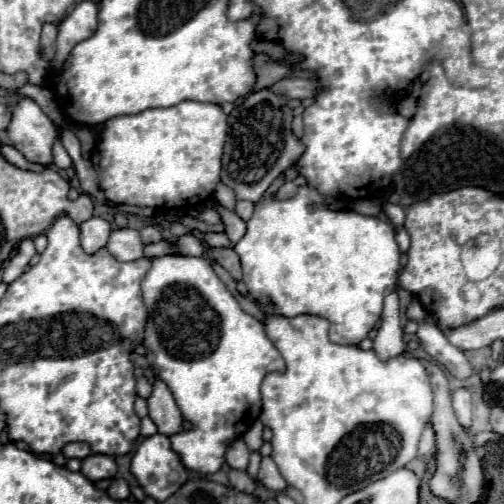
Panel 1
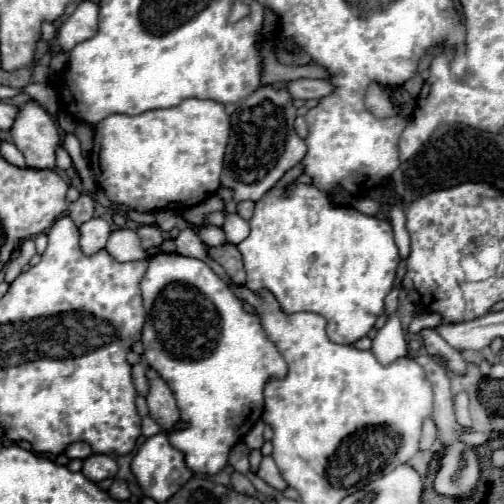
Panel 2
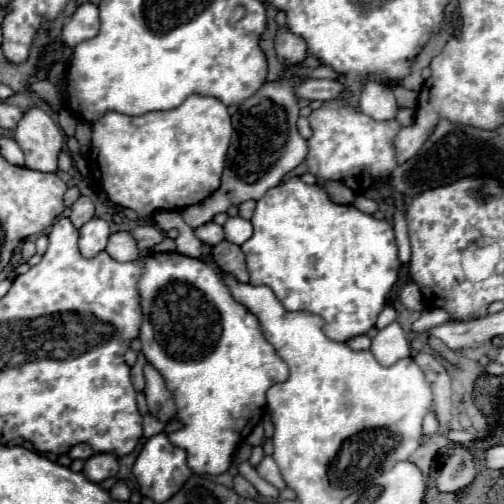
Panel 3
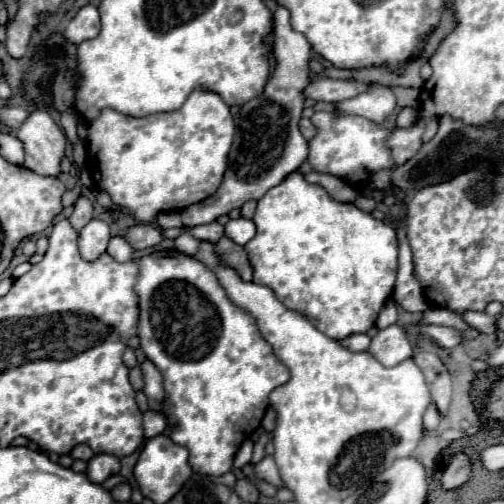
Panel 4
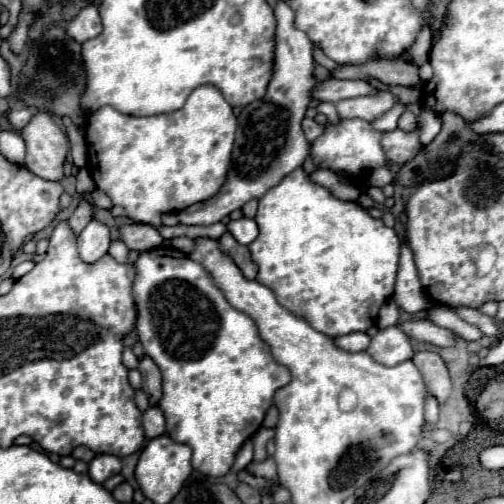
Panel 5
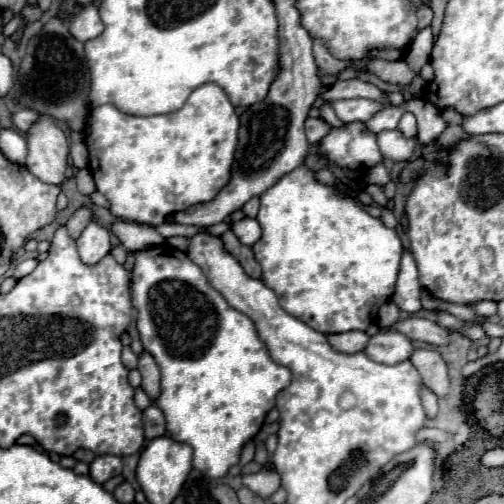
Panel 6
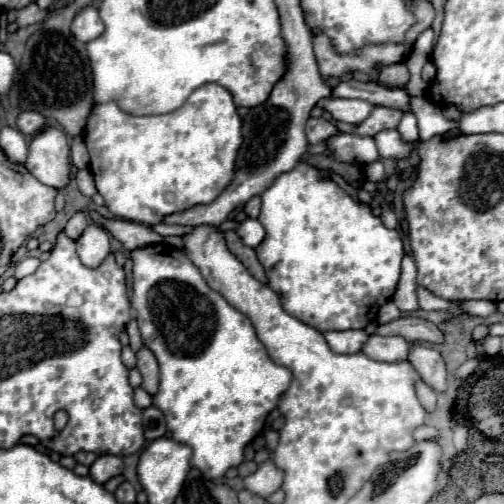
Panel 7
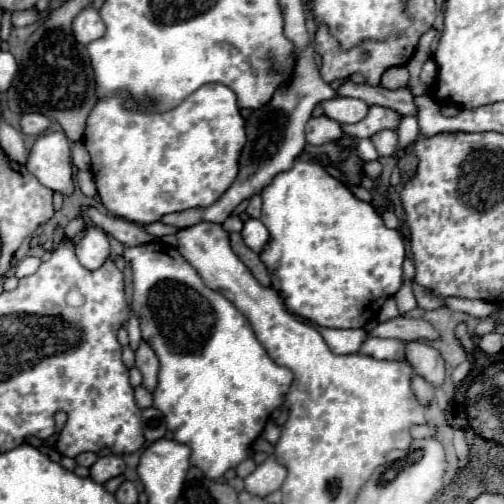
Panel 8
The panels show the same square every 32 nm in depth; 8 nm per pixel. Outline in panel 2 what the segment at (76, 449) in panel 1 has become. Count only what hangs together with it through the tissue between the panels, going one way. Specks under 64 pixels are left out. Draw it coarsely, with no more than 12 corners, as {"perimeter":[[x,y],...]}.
{"perimeter":[[84,442],[70,444],[64,454],[68,458],[88,458],[90,446]]}

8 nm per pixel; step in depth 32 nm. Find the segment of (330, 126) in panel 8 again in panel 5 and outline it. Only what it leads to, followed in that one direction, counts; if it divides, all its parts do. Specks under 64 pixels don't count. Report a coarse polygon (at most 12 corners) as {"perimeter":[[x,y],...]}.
{"perimeter":[[312,118],[302,120],[304,136],[314,142],[322,134],[322,126]]}

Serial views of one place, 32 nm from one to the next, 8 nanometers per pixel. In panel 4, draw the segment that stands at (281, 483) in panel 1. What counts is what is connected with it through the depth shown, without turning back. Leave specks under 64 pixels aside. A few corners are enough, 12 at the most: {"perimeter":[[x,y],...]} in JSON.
{"perimeter":[[272,456],[254,466],[262,480],[284,486]]}

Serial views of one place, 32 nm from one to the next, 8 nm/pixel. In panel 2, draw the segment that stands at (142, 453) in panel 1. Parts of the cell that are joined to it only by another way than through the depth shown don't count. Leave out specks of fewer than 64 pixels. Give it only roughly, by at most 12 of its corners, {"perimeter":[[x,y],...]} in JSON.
{"perimeter":[[166,434],[132,460],[144,496],[166,502],[190,478]]}

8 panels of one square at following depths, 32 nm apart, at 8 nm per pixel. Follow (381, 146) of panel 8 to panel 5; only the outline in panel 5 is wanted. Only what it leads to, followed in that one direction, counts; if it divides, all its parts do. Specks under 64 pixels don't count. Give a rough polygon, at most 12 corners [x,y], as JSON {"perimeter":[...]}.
{"perimeter":[[420,128],[386,132],[382,148],[392,162],[408,162],[422,148]]}

